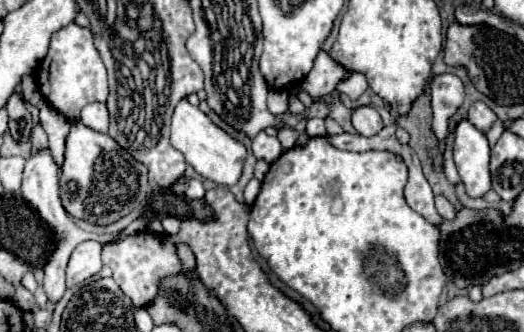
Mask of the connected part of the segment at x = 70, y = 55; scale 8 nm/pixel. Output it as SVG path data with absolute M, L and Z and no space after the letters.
M75 23L65 25L63 29L51 35L49 53L41 61L39 73L39 91L51 107L55 107L69 121L77 121L81 109L93 101L107 101L107 71L93 45L93 35L89 29L83 29Z

